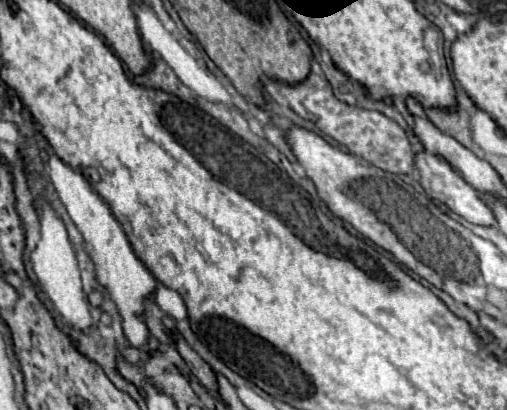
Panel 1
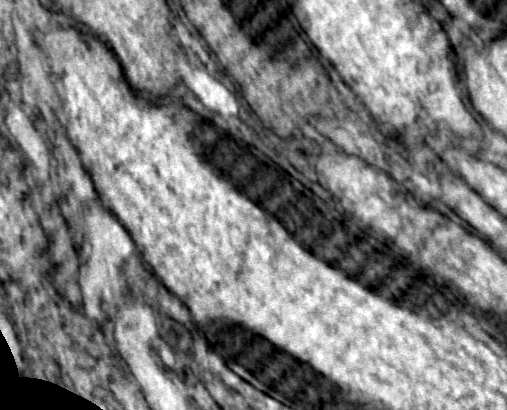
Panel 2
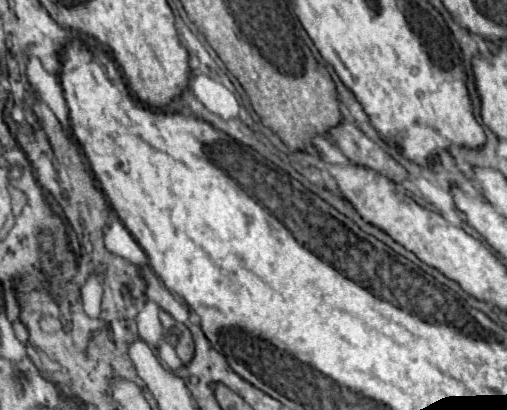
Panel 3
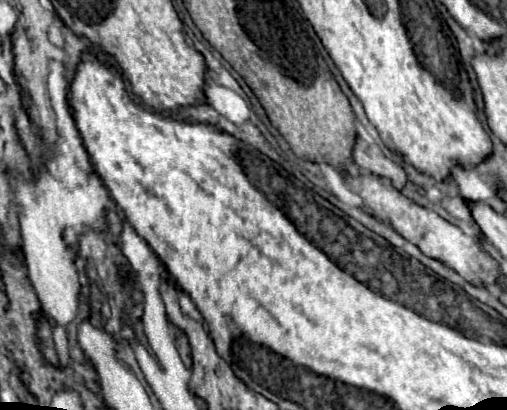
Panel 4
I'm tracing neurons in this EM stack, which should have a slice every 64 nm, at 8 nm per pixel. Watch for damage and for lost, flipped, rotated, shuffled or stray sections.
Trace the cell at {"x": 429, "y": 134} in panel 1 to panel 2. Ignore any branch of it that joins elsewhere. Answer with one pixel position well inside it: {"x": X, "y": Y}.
{"x": 496, "y": 186}

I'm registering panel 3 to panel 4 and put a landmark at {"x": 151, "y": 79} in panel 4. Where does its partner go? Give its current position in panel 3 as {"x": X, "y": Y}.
{"x": 148, "y": 81}

